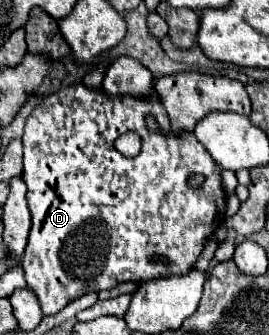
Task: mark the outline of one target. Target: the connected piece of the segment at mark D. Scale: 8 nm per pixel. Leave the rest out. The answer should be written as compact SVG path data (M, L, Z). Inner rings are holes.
M71 83L69 87L45 97L35 109L33 113L27 117L25 123L25 133L23 133L23 147L25 147L25 159L23 159L23 181L27 183L27 203L29 203L29 211L31 211L31 233L29 233L29 243L25 247L23 253L23 271L25 271L25 279L29 289L37 295L41 309L45 315L55 315L59 313L65 305L69 305L73 299L89 293L89 291L101 291L101 289L111 289L117 283L123 281L151 281L151 279L159 279L159 277L171 277L171 275L185 275L193 269L195 261L199 259L205 241L215 233L215 229L223 223L225 219L225 201L227 195L223 191L221 185L221 167L219 163L215 163L215 159L209 155L209 151L205 151L205 147L201 143L197 143L195 133L191 131L181 131L181 133L173 133L171 131L171 121L167 117L165 105L155 99L155 97L133 97L133 95L115 95L109 97L105 95L101 89L89 89L83 83ZM143 115L155 115L161 129L167 129L167 133L149 133L147 129L143 129L141 125L141 117ZM127 131L137 131L143 139L143 147L141 153L137 157L123 157L115 147L113 141L127 133ZM189 173L201 173L205 177L203 185L193 191L187 187L187 177ZM153 255L163 255L167 259L167 263L151 263Z

